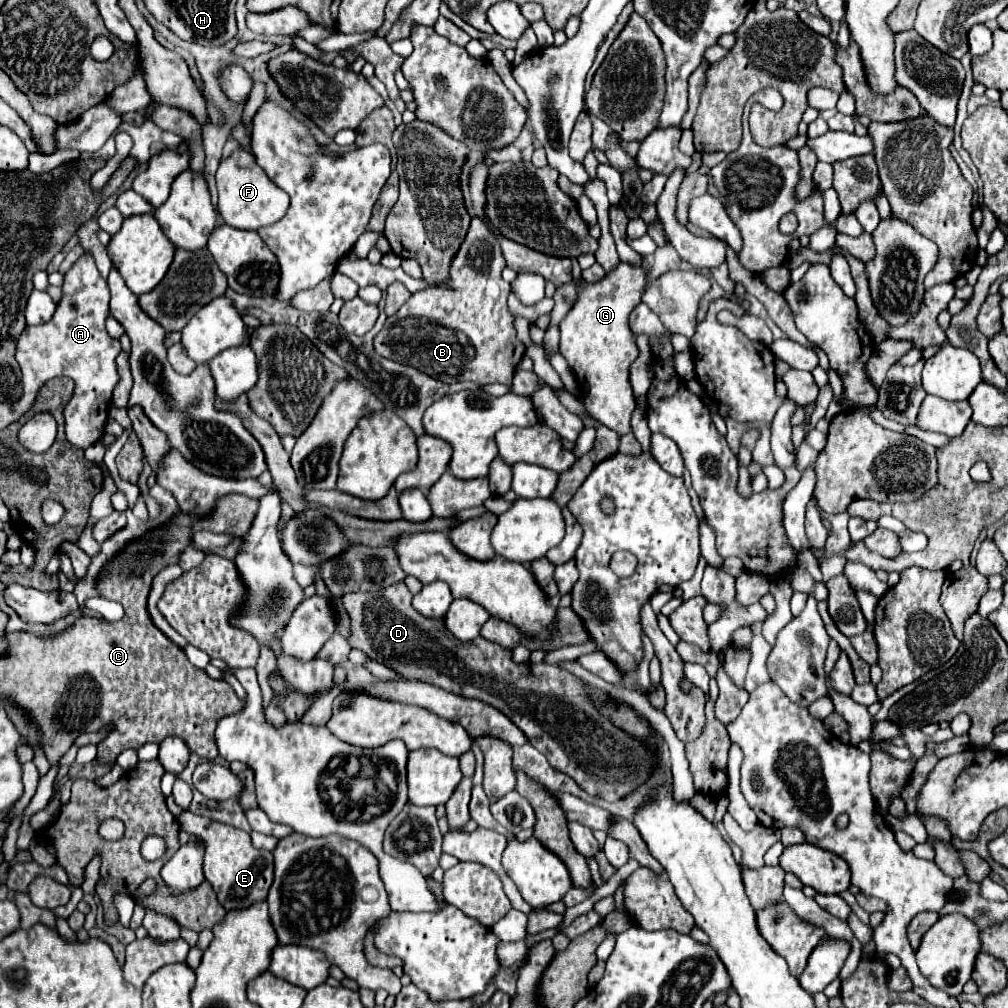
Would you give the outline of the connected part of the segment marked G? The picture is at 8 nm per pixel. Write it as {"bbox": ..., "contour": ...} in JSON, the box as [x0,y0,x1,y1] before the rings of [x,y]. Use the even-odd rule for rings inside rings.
{"bbox":[559,262,647,434],"contour":[[[619,262],[601,282],[579,282],[579,296],[559,324],[559,352],[577,376],[587,412],[617,434],[631,432],[635,398],[629,384],[629,366],[639,356],[639,350],[629,330],[629,314],[641,302],[647,274],[645,266]]]}

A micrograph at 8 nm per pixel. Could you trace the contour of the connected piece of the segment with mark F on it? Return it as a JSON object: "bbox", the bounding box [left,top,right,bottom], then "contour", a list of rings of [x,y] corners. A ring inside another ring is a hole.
{"bbox":[217,148,289,230],"contour":[[[237,148],[229,158],[221,160],[217,170],[217,190],[219,190],[219,214],[225,220],[225,224],[233,228],[257,230],[261,226],[275,224],[285,216],[289,208],[289,196],[267,178],[261,166],[257,166],[255,156],[245,148]]]}

